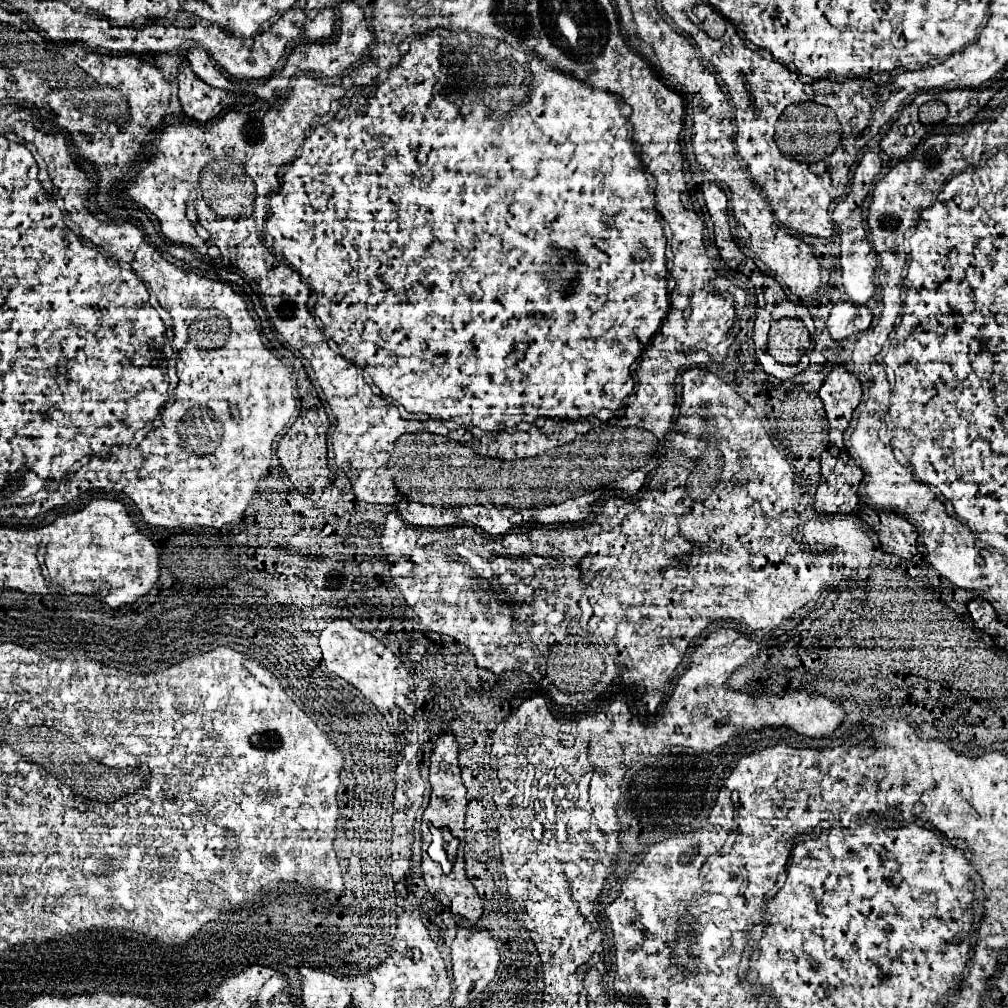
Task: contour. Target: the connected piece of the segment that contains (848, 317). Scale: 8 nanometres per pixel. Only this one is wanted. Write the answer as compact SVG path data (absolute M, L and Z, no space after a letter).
M836 303L830 317L828 317L828 331L834 341L846 339L854 333L866 331L870 327L872 313L866 309L866 305L856 303Z

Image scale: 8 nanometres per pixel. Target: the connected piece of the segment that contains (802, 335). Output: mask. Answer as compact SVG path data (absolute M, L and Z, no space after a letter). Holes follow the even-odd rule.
M781 285L778 287L778 291L782 291L782 297L780 297L780 301L776 301L776 305L778 305L776 309L778 309L780 319L786 320L786 333L769 331L771 325L760 327L760 339L756 339L756 343L754 343L754 353L758 357L758 363L762 363L762 367L766 367L766 371L770 371L770 375L774 375L774 379L778 379L776 361L782 364L794 364L794 371L796 371L794 375L798 375L798 371L802 371L802 367L812 365L812 363L808 363L808 355L802 357L802 361L798 363L801 356L810 347L811 335L803 322L797 319L797 306L788 300ZM766 348L768 351L765 351ZM766 359L770 359L770 361L766 361Z

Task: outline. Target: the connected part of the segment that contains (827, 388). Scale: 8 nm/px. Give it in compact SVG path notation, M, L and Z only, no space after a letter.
M834 367L820 387L820 399L826 409L826 417L832 429L844 431L852 411L858 407L862 397L860 381L844 367Z

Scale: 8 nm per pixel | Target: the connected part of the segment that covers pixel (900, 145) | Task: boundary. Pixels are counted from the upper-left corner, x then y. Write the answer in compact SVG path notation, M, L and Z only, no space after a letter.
M918 97L908 107L902 109L900 117L892 123L890 131L880 141L880 147L886 155L906 157L926 135L926 127L918 119L918 107L926 101L926 97Z

